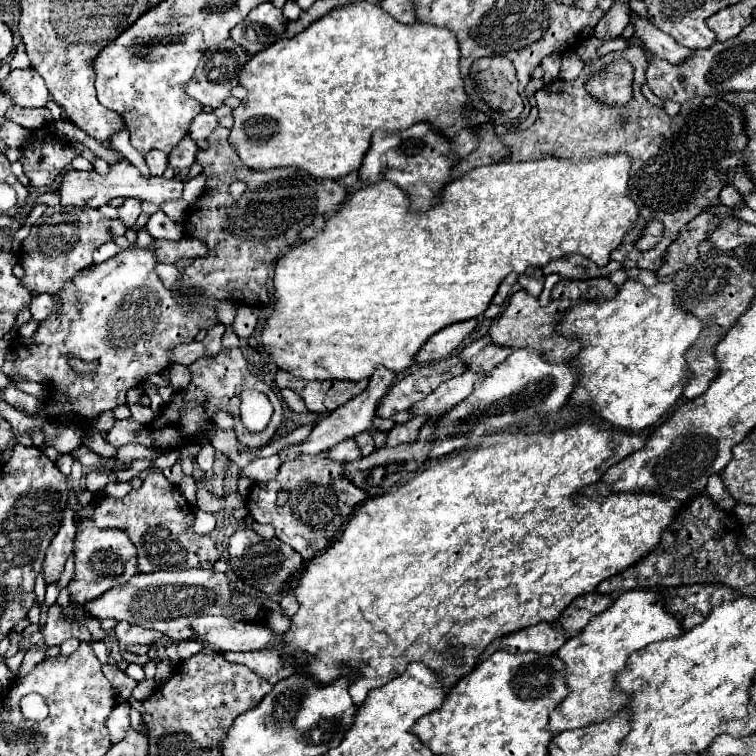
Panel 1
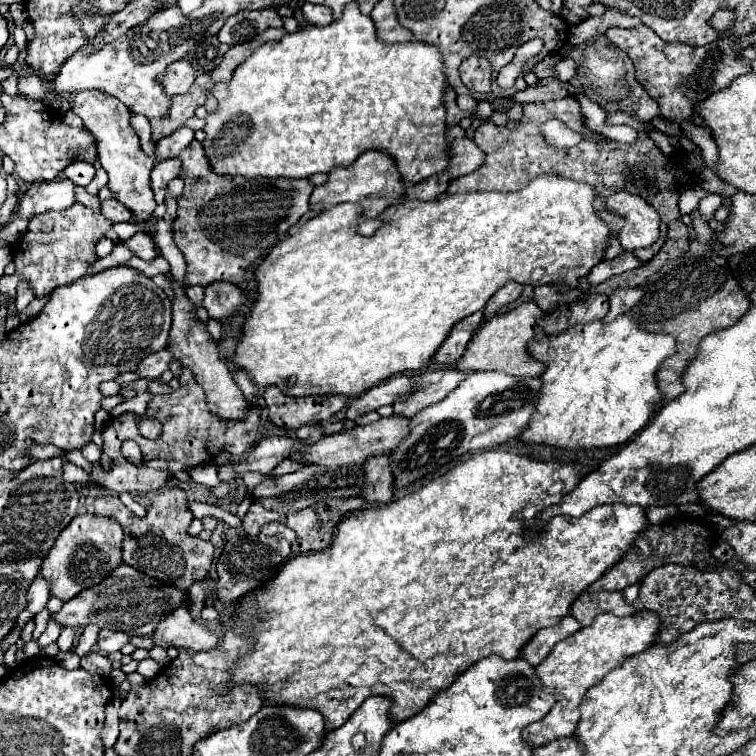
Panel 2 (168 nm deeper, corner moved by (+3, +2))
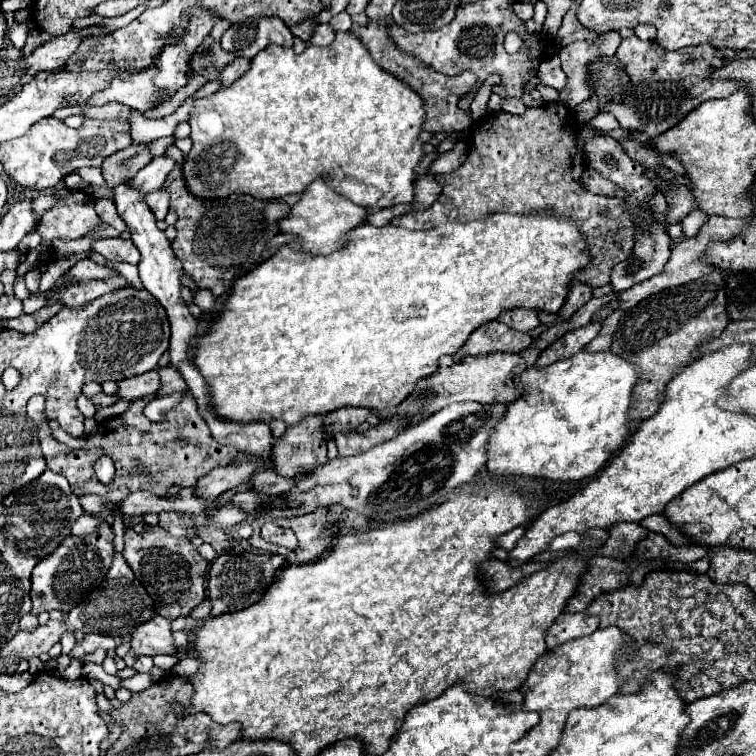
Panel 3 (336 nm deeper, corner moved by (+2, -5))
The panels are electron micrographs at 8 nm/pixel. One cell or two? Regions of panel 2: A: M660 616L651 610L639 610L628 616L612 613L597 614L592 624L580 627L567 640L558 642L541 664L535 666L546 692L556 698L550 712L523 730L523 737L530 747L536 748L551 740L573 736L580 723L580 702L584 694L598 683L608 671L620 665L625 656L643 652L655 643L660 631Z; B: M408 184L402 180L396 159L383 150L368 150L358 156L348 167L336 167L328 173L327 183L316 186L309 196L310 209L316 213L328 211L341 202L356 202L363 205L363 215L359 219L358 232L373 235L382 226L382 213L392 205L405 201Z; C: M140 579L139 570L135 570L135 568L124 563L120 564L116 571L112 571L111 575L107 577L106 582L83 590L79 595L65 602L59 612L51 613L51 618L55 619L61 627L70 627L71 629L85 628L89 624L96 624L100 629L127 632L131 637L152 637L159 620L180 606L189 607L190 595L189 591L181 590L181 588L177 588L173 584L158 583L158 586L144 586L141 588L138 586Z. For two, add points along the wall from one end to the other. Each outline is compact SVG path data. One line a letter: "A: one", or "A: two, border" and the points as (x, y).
A: one
B: one
C: one

